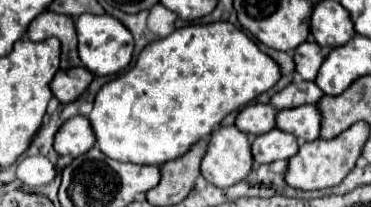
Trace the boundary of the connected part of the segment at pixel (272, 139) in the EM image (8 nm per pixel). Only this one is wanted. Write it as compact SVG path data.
M270 130L268 134L256 136L252 142L252 154L256 164L270 164L276 160L288 160L298 152L298 140L284 130Z

